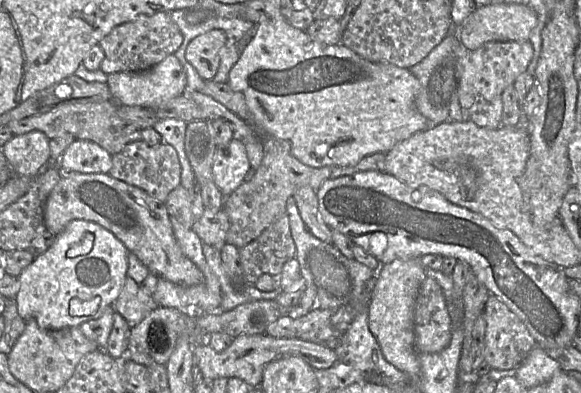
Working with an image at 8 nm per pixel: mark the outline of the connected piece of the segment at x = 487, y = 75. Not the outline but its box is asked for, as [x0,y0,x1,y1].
[456,41,533,128]

